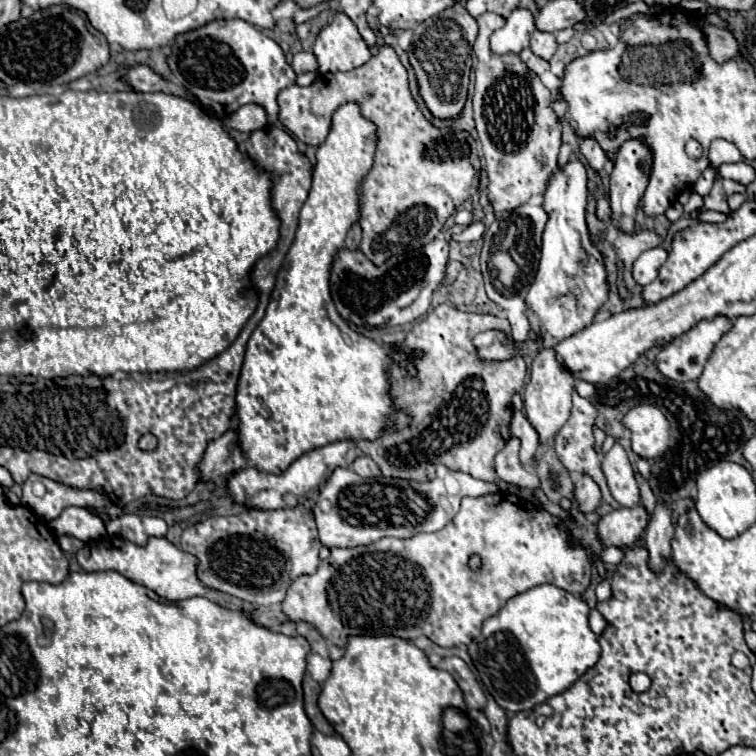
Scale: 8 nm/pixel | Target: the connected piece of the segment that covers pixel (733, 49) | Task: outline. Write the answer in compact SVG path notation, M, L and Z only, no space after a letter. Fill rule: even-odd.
M701 23L701 27L707 35L709 51L715 61L723 63L723 61L729 61L739 55L739 43L731 31L721 29L721 27L713 27L713 25L705 25L705 23Z

